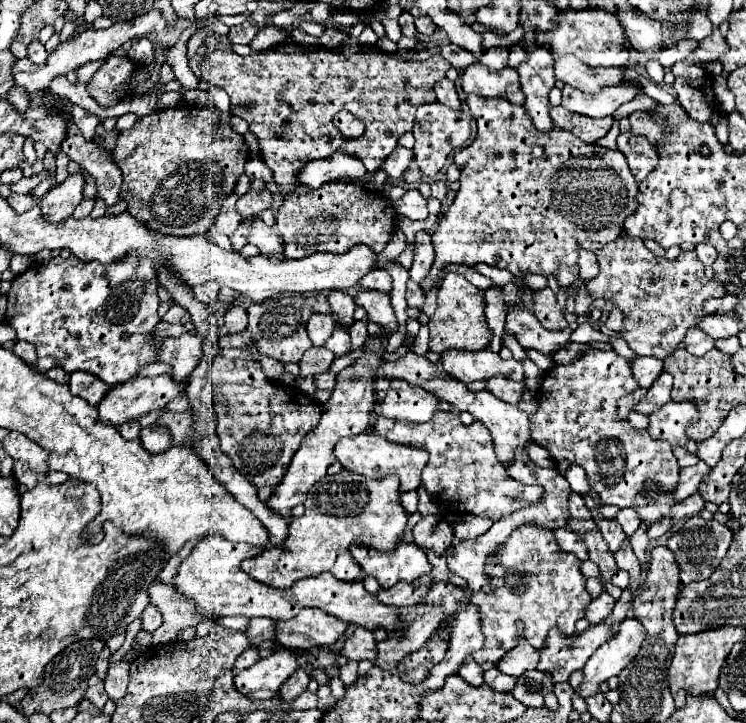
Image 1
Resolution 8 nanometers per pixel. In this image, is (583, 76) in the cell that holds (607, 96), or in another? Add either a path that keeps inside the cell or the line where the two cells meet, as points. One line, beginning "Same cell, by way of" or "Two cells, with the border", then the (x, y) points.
Two cells, with the border (566, 84), (572, 87), (580, 88), (581, 90), (587, 92), (596, 92), (599, 91), (602, 87), (622, 84), (625, 83), (626, 80)

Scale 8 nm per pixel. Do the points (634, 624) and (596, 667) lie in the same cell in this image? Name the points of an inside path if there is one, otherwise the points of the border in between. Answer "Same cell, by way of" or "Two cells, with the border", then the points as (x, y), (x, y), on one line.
Same cell, by way of (623, 646)

